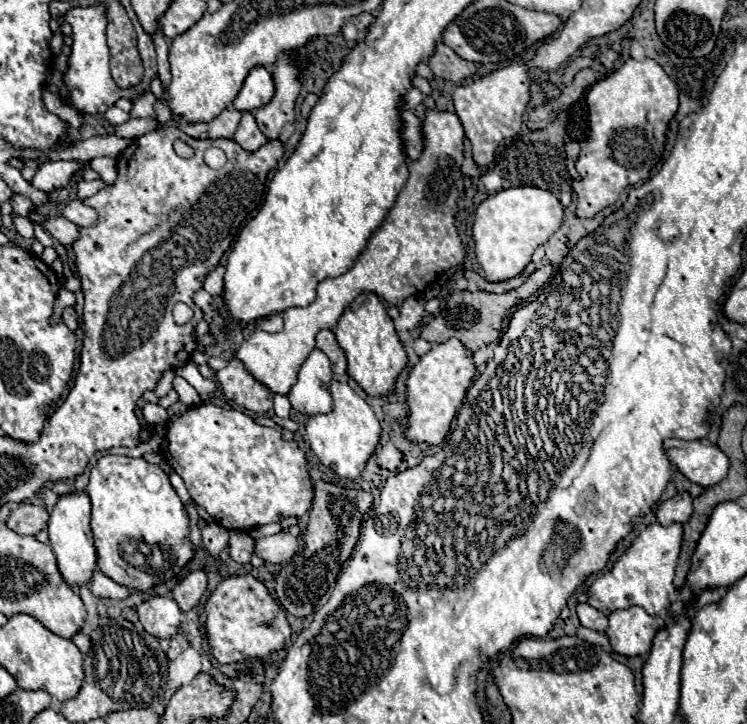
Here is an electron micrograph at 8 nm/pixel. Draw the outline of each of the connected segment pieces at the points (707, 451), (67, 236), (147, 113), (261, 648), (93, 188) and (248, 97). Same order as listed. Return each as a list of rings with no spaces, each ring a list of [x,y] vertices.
[[[666,439],[664,451],[678,473],[702,487],[720,483],[728,473],[726,455],[718,447],[706,445],[704,441]]]
[[[30,213],[28,219],[32,223],[40,223],[46,229],[46,233],[50,233],[62,245],[70,245],[78,235],[78,227],[64,217],[44,217],[40,213]]]
[[[142,91],[134,97],[134,107],[130,111],[130,117],[154,117],[154,101],[156,97],[152,91]]]
[[[252,575],[224,579],[208,597],[206,605],[206,639],[212,657],[218,663],[240,663],[250,659],[266,659],[282,649],[290,639],[290,623],[280,605],[272,599],[266,585]]]
[[[96,179],[96,181],[78,181],[76,183],[76,197],[80,201],[84,201],[86,197],[92,197],[96,191],[100,191],[102,187],[104,187],[104,183],[100,179]]]
[[[256,67],[250,71],[248,79],[244,81],[244,87],[240,89],[238,97],[234,99],[234,109],[238,111],[254,111],[262,105],[266,105],[274,95],[274,83],[264,67]]]

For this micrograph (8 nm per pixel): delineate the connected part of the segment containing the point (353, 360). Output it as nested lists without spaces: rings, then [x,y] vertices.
[[[360,293],[350,303],[350,309],[346,309],[340,315],[338,325],[334,327],[334,335],[336,335],[340,347],[346,353],[348,375],[352,379],[356,379],[356,383],[368,395],[372,395],[372,397],[388,395],[392,391],[392,387],[394,387],[396,377],[404,369],[408,357],[406,357],[404,347],[400,345],[400,341],[396,337],[394,323],[386,315],[386,309],[380,303],[380,299],[374,293]]]

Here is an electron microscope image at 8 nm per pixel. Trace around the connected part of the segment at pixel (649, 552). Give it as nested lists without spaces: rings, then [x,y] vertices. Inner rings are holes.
[[[658,523],[648,525],[634,539],[634,543],[618,557],[614,567],[596,579],[596,583],[588,591],[588,603],[594,609],[602,611],[604,615],[610,615],[616,609],[628,609],[632,605],[638,605],[650,615],[666,617],[668,603],[676,601],[678,597],[672,579],[680,545],[682,545],[682,525],[678,523],[672,523],[668,527],[660,527]]]

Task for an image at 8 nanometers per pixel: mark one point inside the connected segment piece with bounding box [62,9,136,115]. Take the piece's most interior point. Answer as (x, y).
(91, 89)

